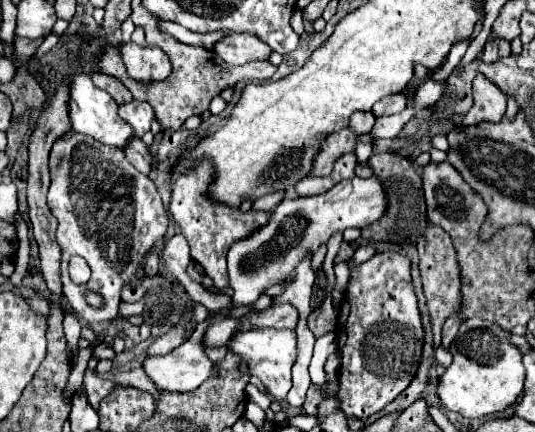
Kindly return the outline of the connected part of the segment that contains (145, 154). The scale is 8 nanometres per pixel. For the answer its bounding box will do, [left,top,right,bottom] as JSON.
[125,137,153,175]

